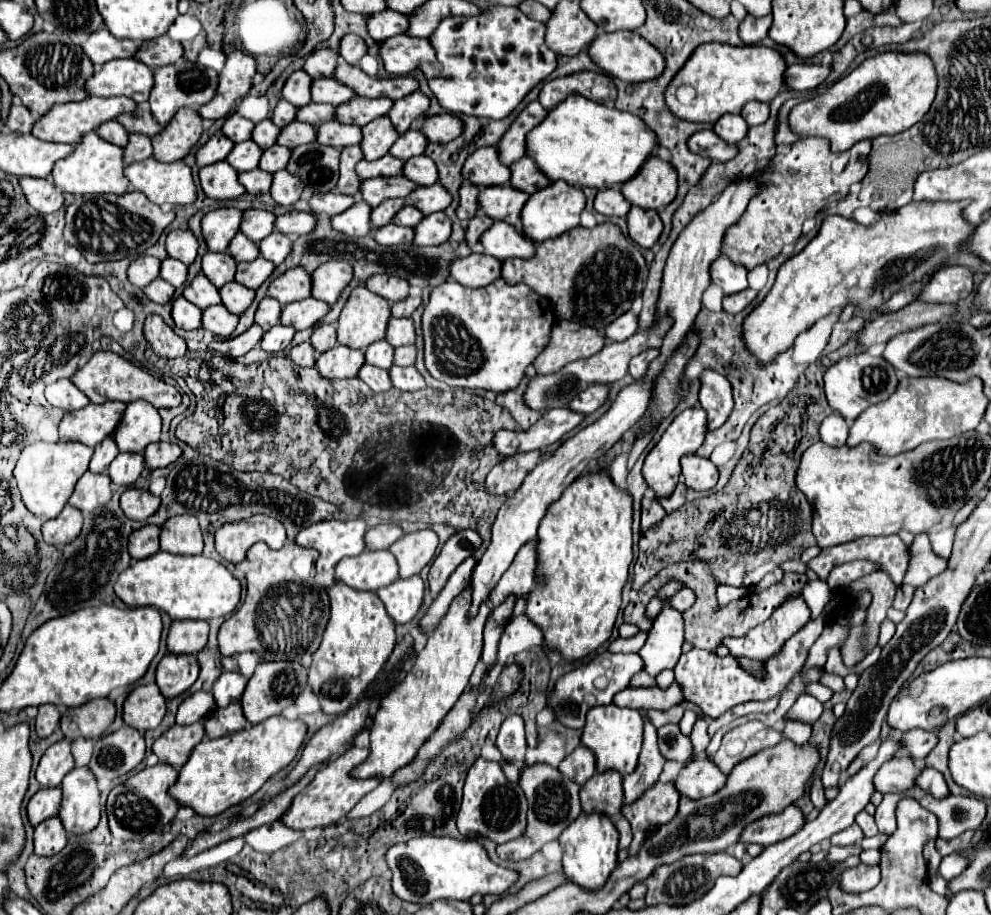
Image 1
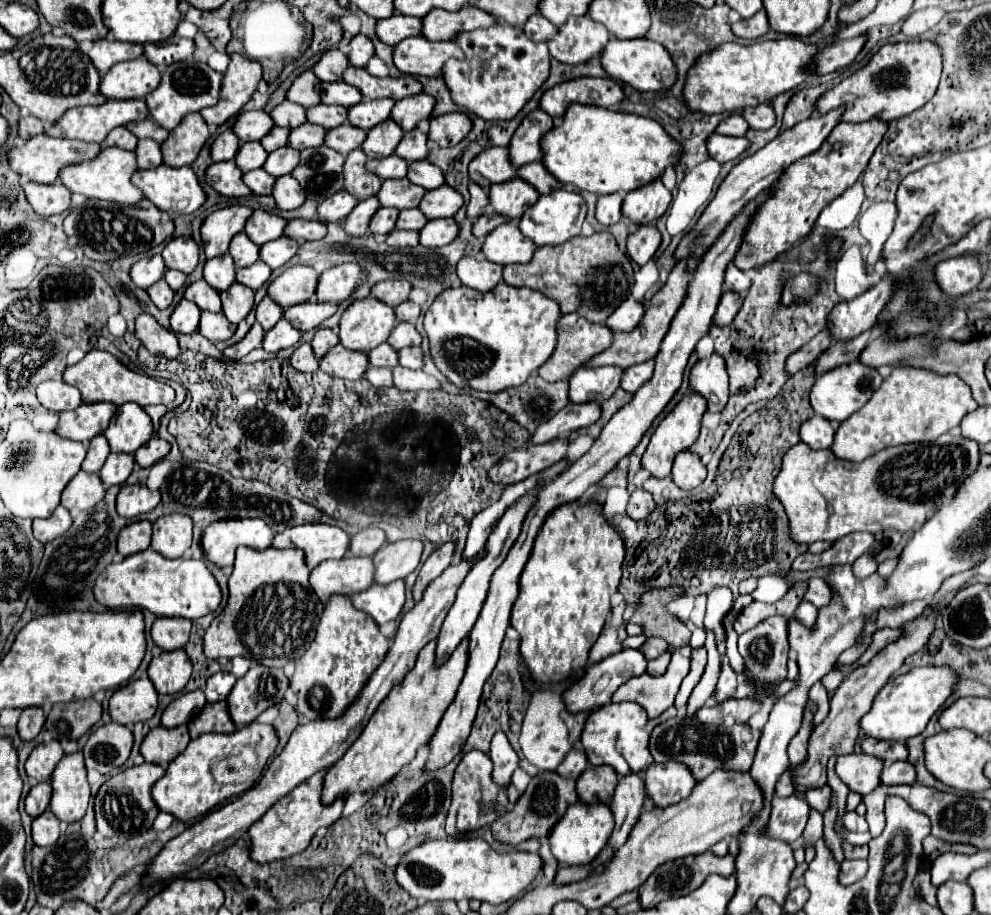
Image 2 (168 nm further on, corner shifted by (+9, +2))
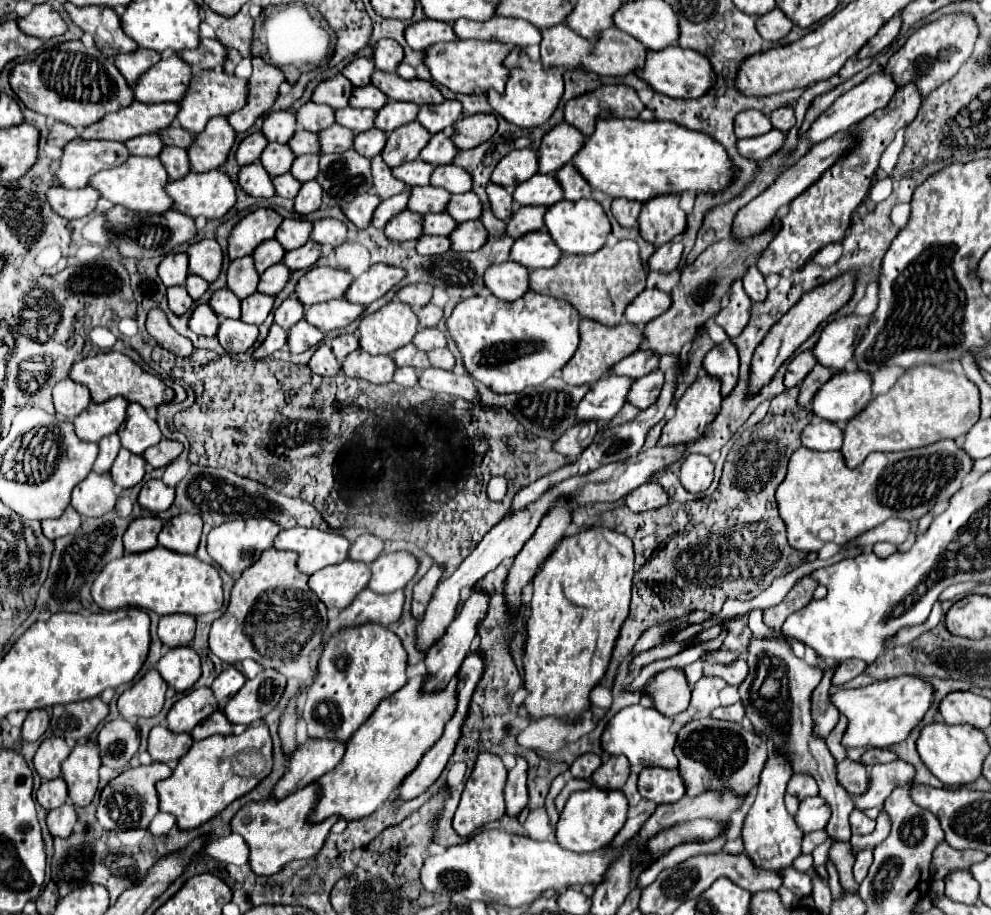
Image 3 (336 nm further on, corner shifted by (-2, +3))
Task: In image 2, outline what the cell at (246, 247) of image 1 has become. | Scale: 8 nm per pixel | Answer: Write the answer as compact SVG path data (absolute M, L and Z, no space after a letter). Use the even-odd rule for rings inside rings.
M238 233L238 237L234 237L234 241L230 241L230 249L228 253L234 257L234 263L236 267L248 267L252 265L254 261L258 261L258 253L260 253L260 247L256 243L252 243L246 233Z

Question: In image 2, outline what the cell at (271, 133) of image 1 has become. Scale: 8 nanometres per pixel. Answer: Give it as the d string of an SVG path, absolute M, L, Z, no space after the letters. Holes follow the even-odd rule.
M274 127L270 129L270 133L266 133L266 137L262 137L262 147L270 153L274 149L280 149L286 145L290 129L282 129L282 127Z

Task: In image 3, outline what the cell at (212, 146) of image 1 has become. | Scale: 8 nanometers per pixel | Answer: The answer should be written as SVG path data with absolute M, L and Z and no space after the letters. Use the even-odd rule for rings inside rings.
M255 132L251 136L247 136L239 148L237 148L237 162L239 166L245 166L245 164L253 164L255 160L261 158L261 152L265 150L265 146L269 144L269 140L265 140L265 134L263 132Z

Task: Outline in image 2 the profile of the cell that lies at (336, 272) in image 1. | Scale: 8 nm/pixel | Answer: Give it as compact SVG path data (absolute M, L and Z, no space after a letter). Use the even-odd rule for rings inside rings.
M342 263L342 265L330 267L320 273L316 299L340 303L350 297L350 293L358 287L360 279L364 279L364 273L354 263Z

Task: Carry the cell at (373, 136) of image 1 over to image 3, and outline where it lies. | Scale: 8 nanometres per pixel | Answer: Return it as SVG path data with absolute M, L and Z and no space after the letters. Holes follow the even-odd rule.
M411 122L389 134L387 146L381 156L387 166L397 168L397 166L405 164L407 160L411 162L411 160L419 158L421 148L425 148L425 144L429 140L431 140L431 134L419 122Z

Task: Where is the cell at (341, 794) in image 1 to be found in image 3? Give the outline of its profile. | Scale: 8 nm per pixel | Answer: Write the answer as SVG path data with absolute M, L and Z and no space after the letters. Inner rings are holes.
M309 784L281 800L265 798L259 802L247 802L237 810L237 814L231 818L231 832L245 838L249 846L249 866L257 876L277 874L291 860L313 858L321 850L329 828L337 822L337 818L333 816L319 824L309 822L309 812L315 808L317 796L319 786Z

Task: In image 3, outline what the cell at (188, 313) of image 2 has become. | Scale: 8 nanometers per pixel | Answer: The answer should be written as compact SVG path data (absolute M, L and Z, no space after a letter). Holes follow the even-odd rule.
M199 304L193 310L193 316L189 320L189 328L201 336L215 336L217 328L219 328L219 318L207 304Z

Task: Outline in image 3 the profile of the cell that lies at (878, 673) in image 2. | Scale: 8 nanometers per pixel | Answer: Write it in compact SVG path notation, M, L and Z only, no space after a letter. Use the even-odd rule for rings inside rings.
M797 774L797 776L791 776L789 780L789 786L787 786L787 792L789 794L795 794L797 800L805 800L809 796L817 796L819 794L819 788L817 784L813 784L815 780L811 780L809 776L803 776L803 774Z

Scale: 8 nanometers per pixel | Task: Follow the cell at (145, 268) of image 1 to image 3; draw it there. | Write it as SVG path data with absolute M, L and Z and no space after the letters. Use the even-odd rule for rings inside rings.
M169 254L159 264L159 278L165 286L185 286L189 276L189 258L187 254Z

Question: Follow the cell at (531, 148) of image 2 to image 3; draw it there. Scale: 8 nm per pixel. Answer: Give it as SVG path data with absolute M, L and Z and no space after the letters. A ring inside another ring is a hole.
M567 122L555 126L549 134L545 134L541 142L541 156L539 156L539 172L551 174L557 168L563 168L573 160L579 152L581 144L585 144L585 136L569 126Z

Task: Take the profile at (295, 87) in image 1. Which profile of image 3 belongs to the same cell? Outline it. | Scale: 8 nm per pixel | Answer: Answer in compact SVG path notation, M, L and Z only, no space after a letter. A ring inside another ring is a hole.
M337 74L335 78L325 80L315 88L313 102L327 104L327 106L331 106L335 110L345 108L345 106L349 106L349 96L353 94L353 88L355 86L343 74Z

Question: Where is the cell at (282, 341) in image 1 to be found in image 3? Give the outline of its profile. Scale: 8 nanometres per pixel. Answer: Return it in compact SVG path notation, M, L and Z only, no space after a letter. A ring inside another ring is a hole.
M301 320L289 330L287 342L289 342L289 348L293 354L301 354L301 352L309 350L311 346L317 346L319 342L323 342L323 338L325 338L325 334L319 328L311 326L307 320Z

